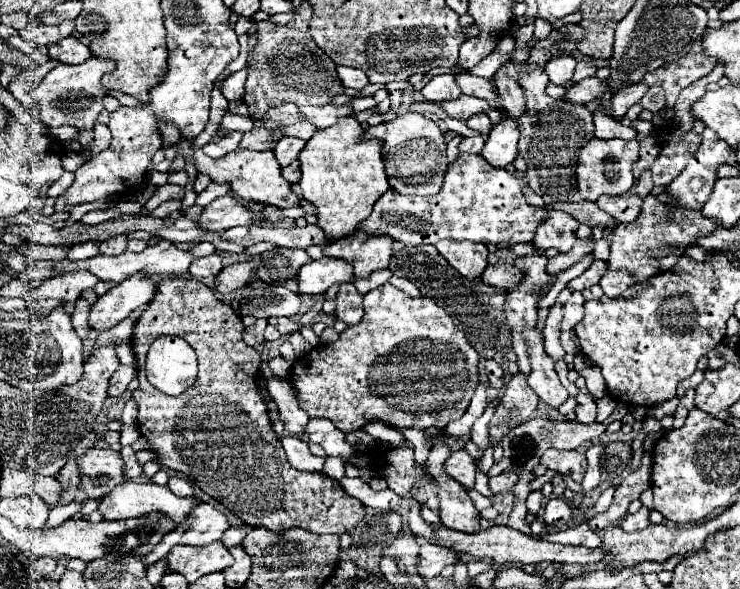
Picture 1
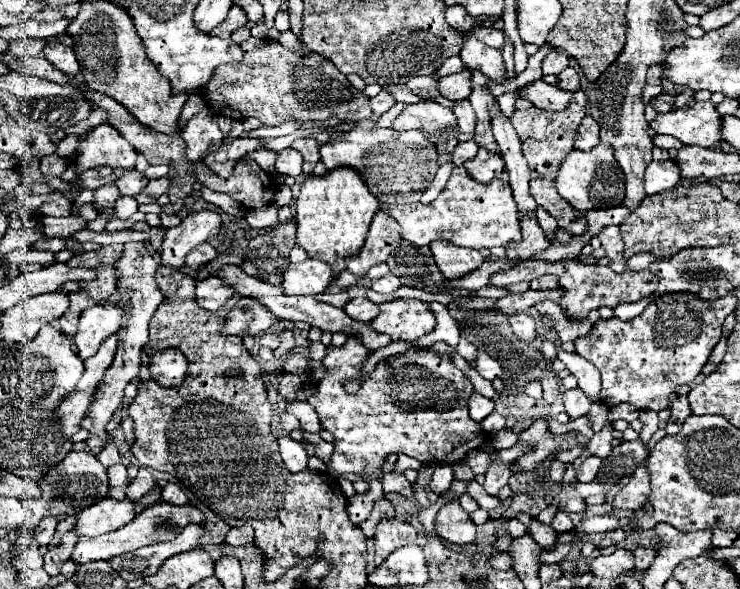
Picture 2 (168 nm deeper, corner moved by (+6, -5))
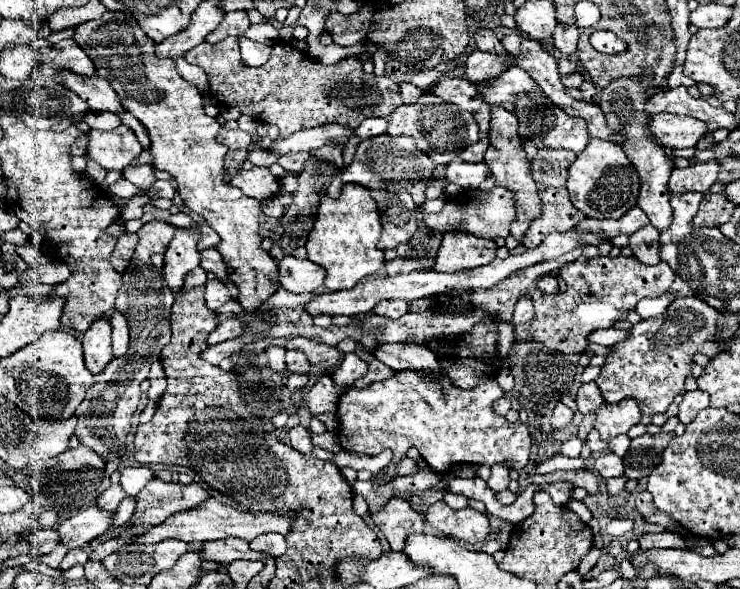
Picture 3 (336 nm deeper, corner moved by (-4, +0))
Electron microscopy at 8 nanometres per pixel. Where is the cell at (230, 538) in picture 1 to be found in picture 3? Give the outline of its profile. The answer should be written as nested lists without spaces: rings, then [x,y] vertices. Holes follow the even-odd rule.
[[[269,533],[269,535],[259,535],[249,543],[257,551],[267,551],[269,555],[277,557],[285,551],[285,537],[279,533]]]

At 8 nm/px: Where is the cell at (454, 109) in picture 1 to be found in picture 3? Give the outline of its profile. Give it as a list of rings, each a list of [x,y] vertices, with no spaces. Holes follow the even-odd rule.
[[[423,93],[417,103],[413,105],[399,105],[389,115],[389,135],[411,135],[417,141],[419,151],[431,155],[431,159],[441,165],[453,161],[467,145],[481,139],[479,127],[469,111],[459,111],[459,107],[451,107],[451,103],[439,99],[437,95]]]

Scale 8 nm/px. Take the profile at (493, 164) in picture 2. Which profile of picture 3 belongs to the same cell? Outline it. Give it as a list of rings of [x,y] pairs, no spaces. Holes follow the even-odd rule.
[[[455,157],[449,165],[447,165],[447,177],[451,183],[457,183],[463,189],[477,189],[485,177],[489,175],[489,165],[487,161],[481,163],[465,163],[459,157]]]

